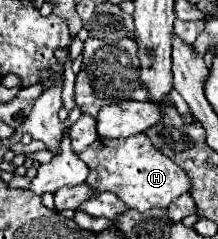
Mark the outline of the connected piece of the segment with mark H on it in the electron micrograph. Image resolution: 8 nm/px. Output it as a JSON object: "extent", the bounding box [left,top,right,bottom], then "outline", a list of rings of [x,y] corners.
{"extent":[76,135,190,211],"outline":[[[134,135],[128,139],[96,139],[82,153],[76,153],[90,169],[86,183],[96,191],[112,191],[124,201],[128,209],[148,211],[154,207],[166,207],[170,201],[178,199],[182,193],[190,191],[186,171],[174,165],[166,155],[162,155],[146,135]]]}

